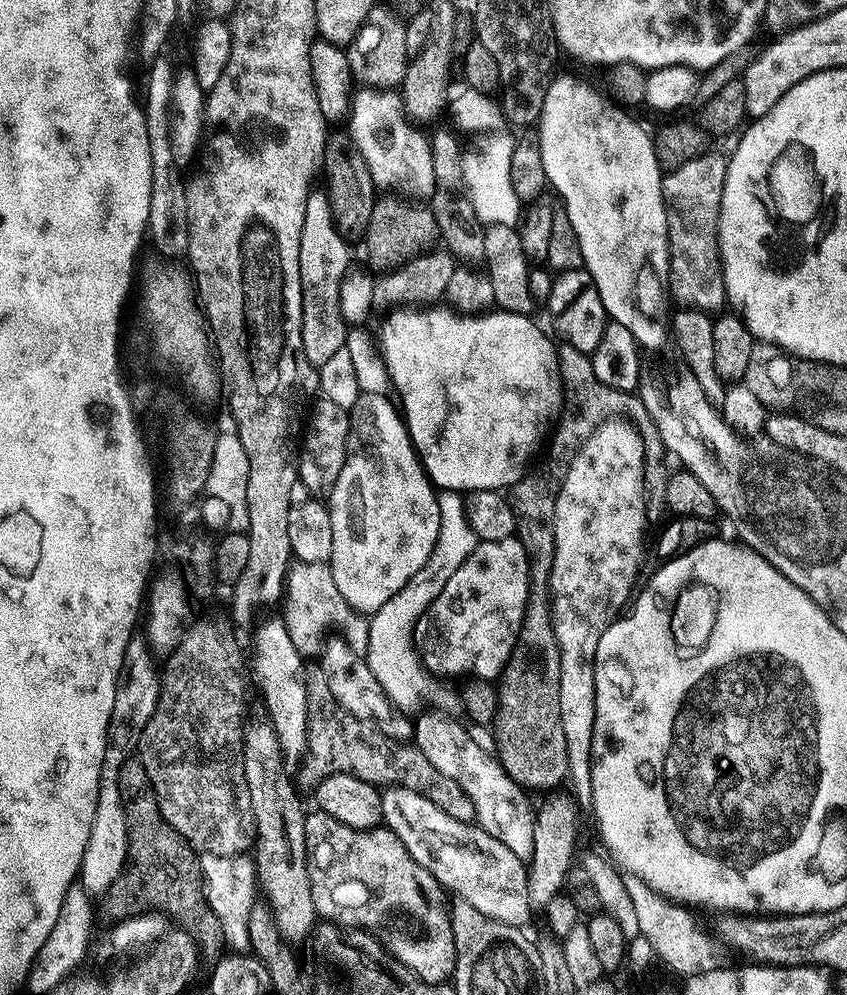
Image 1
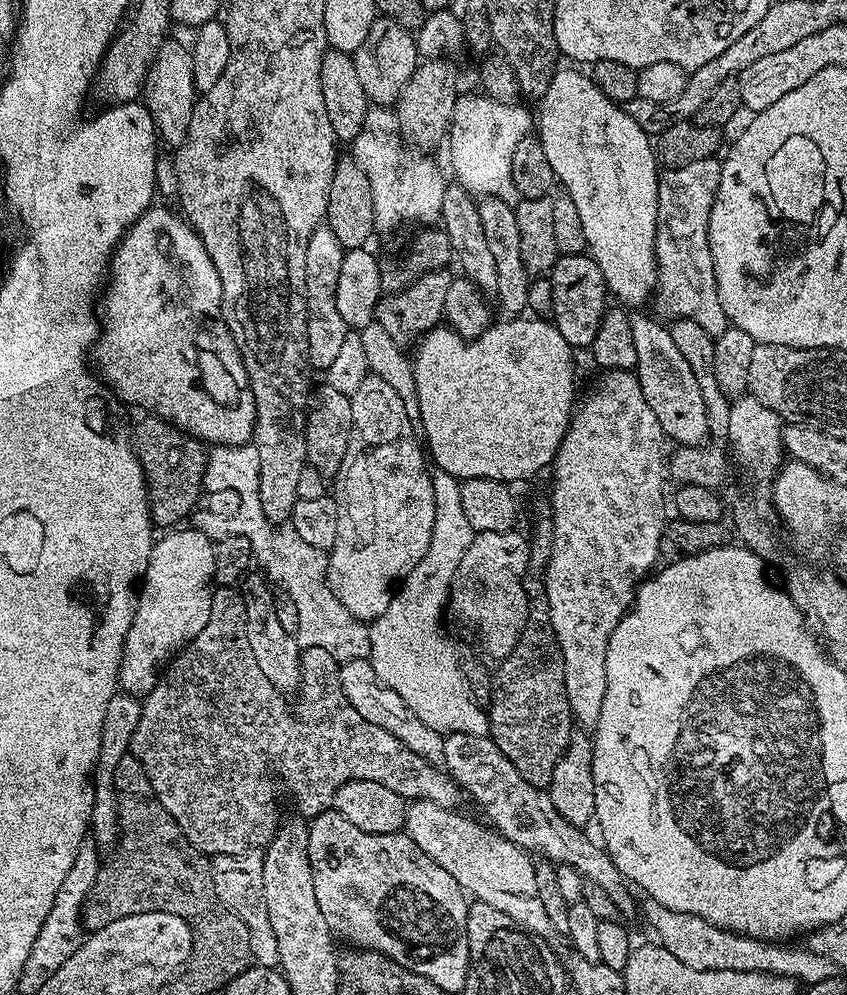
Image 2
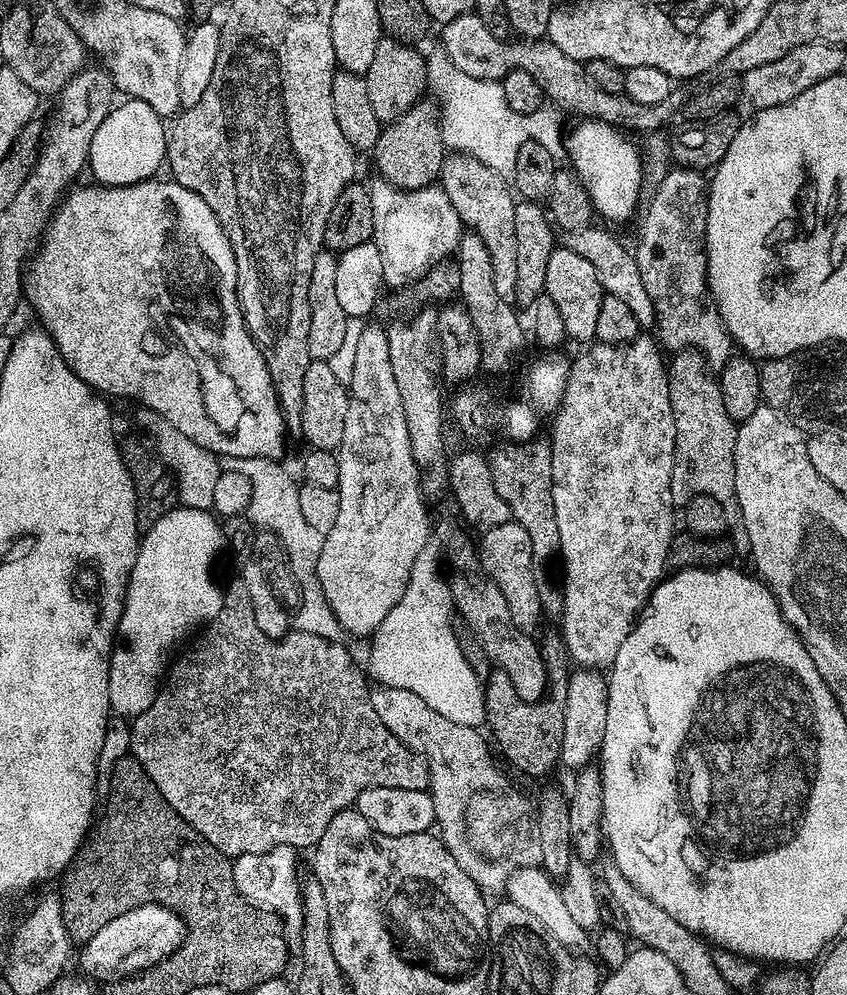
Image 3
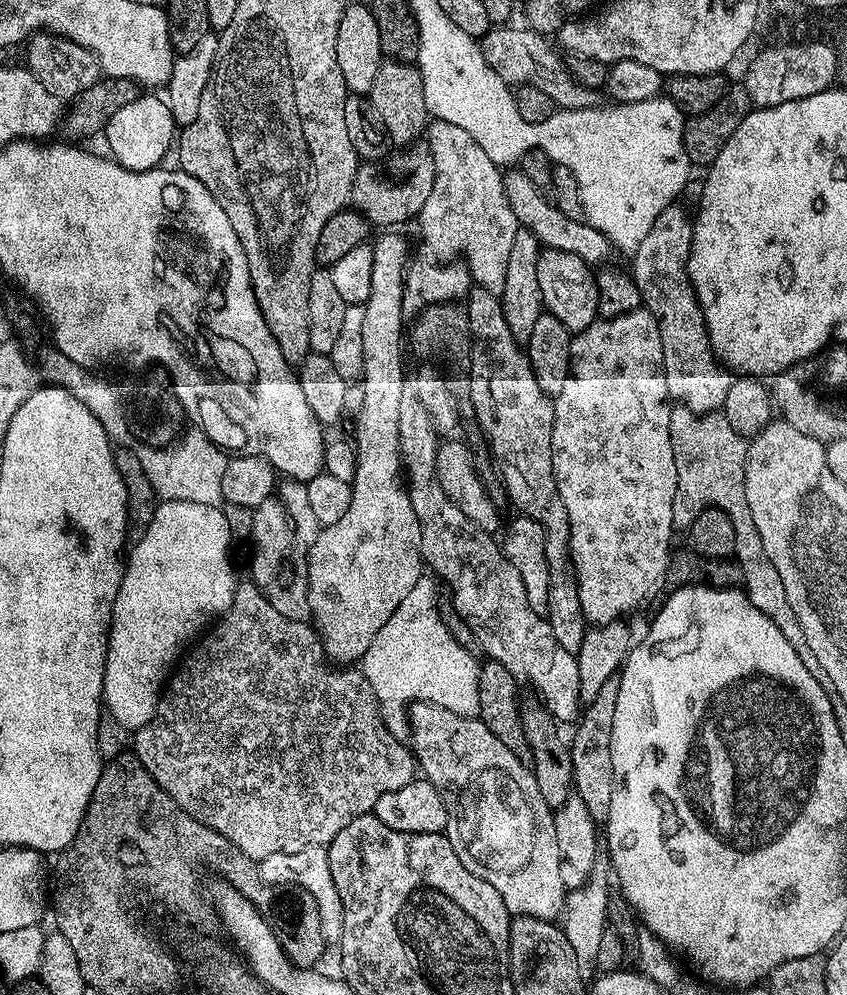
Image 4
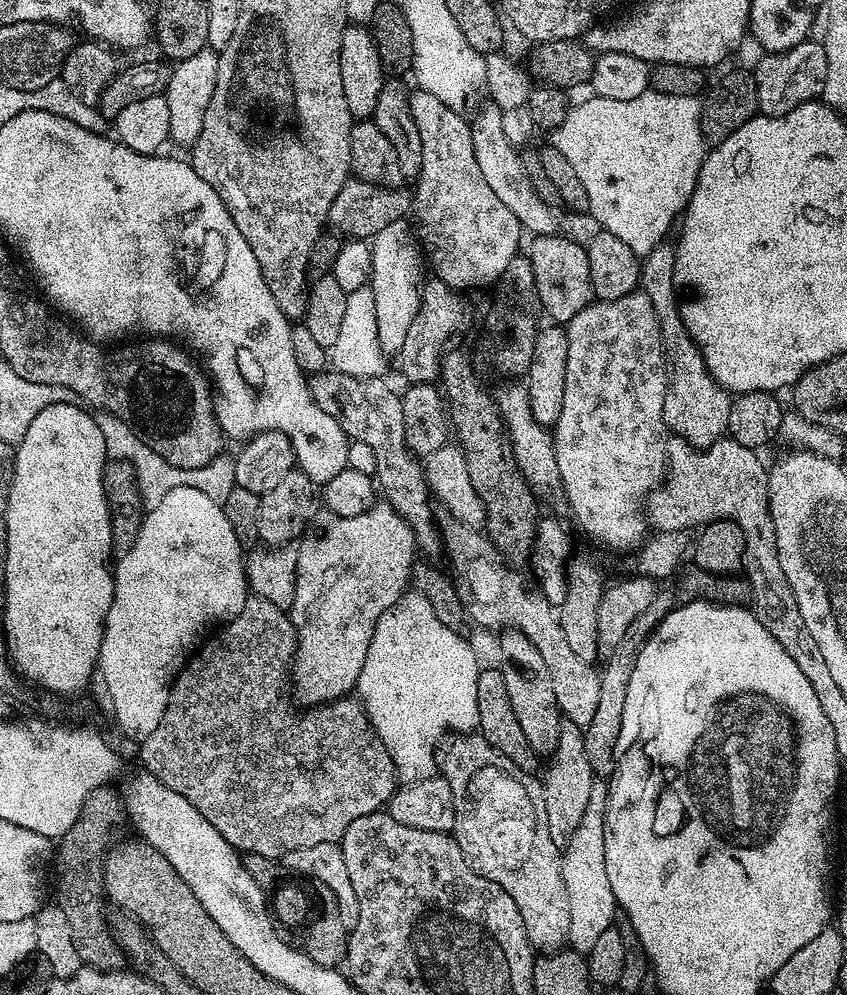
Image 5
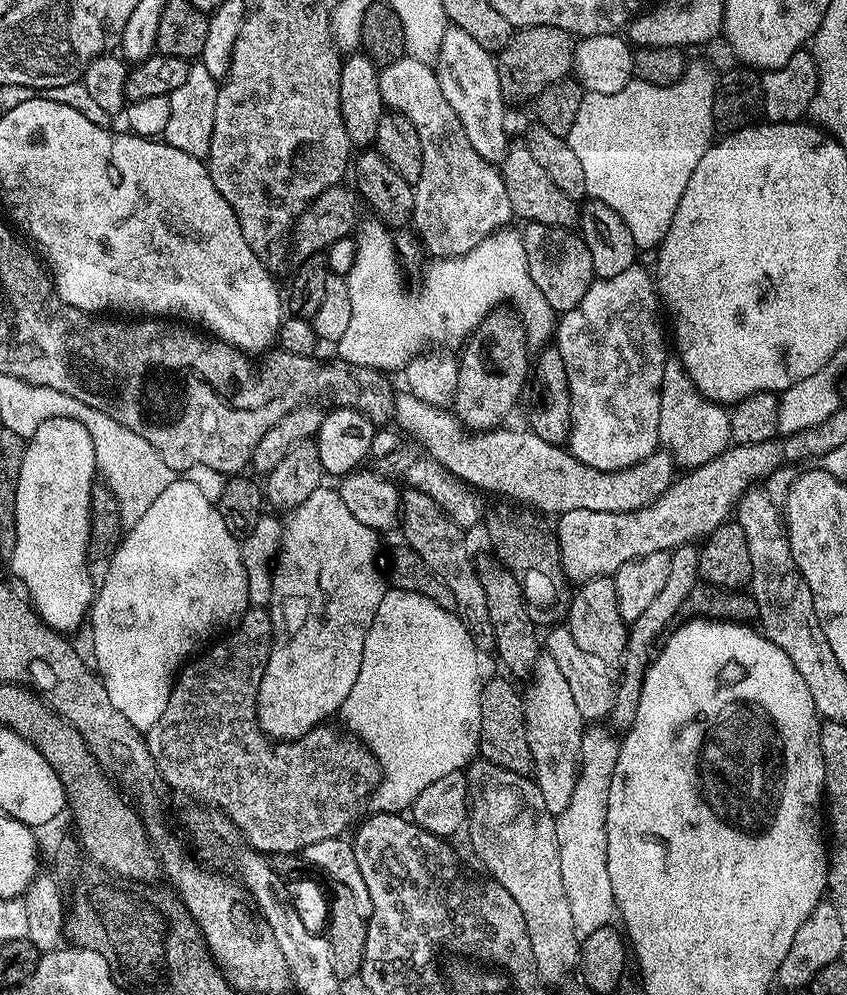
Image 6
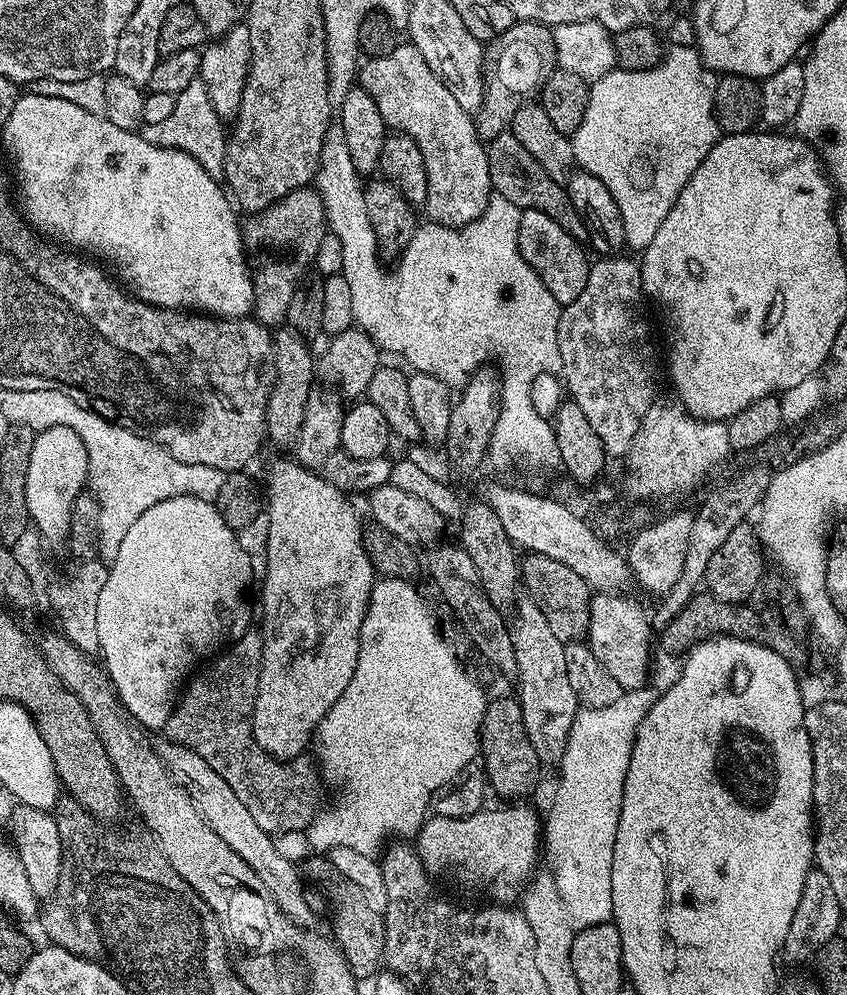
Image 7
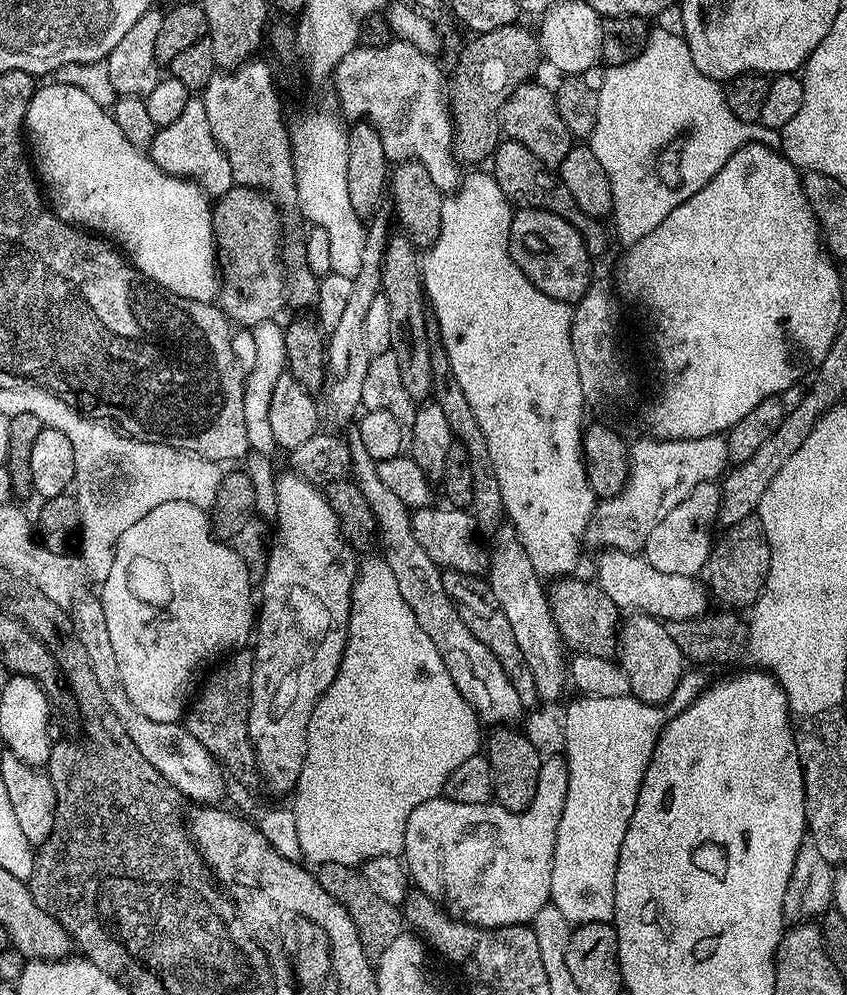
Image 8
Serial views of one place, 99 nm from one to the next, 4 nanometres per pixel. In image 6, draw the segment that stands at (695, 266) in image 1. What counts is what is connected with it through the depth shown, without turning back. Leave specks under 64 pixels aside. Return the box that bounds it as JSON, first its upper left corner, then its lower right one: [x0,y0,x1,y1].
[658,358,730,470]

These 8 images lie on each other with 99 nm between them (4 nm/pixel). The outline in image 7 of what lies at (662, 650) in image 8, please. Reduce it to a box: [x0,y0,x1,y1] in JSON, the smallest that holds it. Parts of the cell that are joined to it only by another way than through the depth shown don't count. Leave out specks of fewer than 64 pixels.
[586,594,654,690]

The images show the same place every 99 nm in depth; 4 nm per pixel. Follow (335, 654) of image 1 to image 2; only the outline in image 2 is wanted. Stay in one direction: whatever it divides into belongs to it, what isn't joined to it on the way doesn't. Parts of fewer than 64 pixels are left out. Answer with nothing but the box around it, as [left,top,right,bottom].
[340,659,445,762]

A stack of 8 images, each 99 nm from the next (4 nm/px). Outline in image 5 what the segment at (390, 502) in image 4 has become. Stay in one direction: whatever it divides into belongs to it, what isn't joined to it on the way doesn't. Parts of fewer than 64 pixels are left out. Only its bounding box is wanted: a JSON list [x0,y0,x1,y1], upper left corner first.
[290,219,426,706]

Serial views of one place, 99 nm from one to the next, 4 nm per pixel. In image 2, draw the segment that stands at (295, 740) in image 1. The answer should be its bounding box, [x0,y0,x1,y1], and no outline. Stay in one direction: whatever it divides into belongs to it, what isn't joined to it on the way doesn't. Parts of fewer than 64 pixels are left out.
[246,576,302,694]

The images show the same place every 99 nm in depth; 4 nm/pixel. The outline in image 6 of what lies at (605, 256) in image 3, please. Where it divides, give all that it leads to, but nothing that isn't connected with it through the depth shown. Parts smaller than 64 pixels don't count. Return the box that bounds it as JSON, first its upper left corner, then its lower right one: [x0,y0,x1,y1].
[434,26,510,166]

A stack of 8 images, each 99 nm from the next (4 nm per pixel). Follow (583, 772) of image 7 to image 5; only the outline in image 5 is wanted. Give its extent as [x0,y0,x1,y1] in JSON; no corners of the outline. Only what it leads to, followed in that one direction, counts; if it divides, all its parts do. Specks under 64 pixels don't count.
[560,783,618,950]

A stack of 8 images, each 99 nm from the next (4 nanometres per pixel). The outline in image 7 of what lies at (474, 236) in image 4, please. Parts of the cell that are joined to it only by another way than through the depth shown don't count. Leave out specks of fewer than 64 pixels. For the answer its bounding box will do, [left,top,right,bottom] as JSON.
[358,42,493,228]

